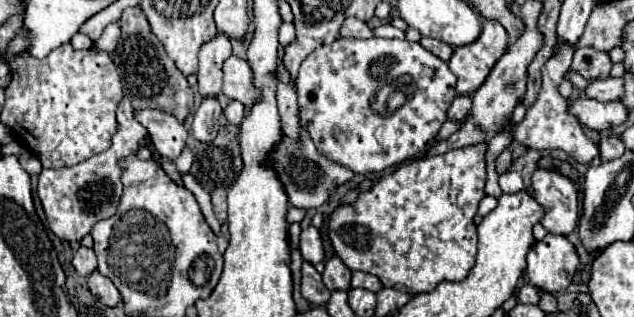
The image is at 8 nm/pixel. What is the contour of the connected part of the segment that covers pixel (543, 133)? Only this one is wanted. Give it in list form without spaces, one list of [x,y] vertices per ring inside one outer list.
[[[562,46],[562,54],[558,58],[550,58],[542,68],[542,88],[538,94],[538,100],[532,108],[528,108],[526,118],[512,128],[514,140],[520,142],[524,148],[538,148],[538,150],[564,150],[574,160],[588,164],[596,154],[598,148],[594,142],[582,132],[582,126],[574,114],[568,112],[568,100],[560,96],[558,84],[564,80],[566,72],[570,70],[570,58],[574,56],[574,50],[570,46]]]

